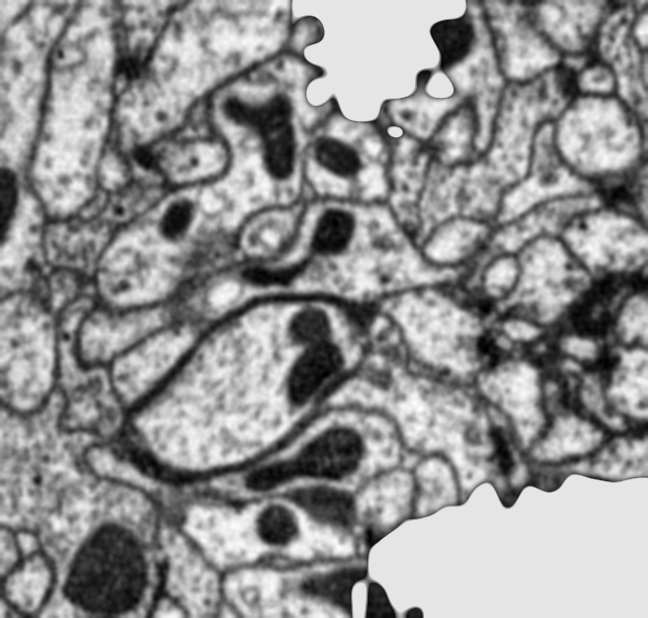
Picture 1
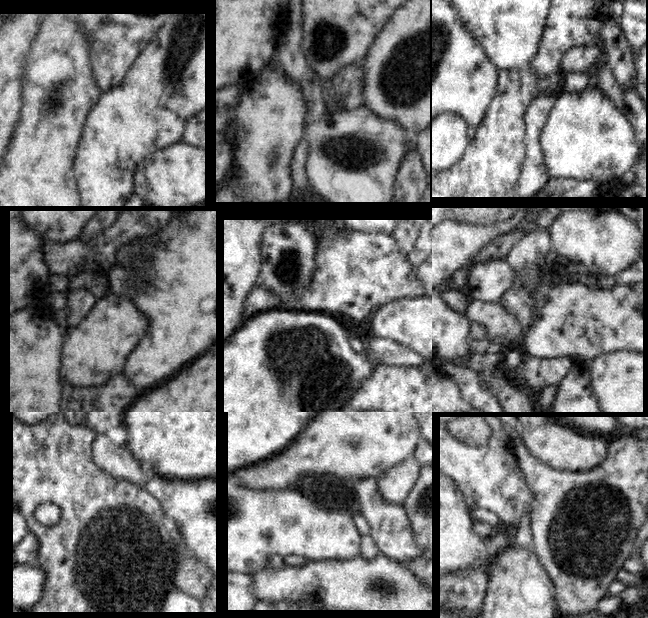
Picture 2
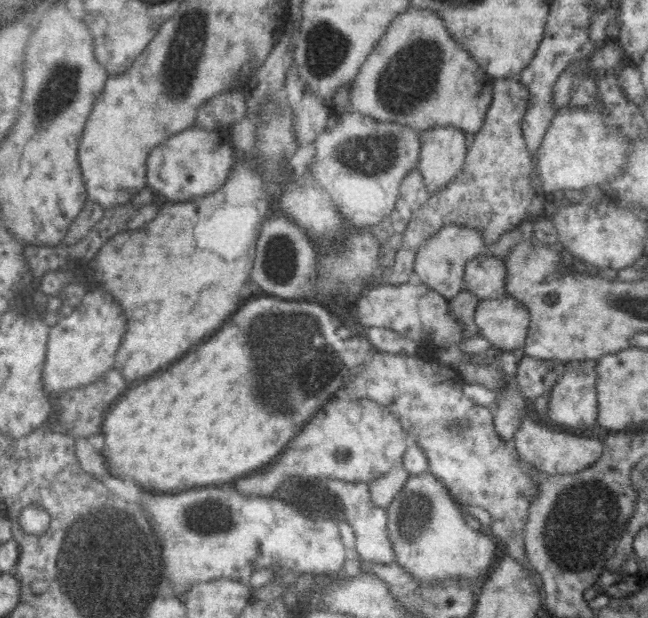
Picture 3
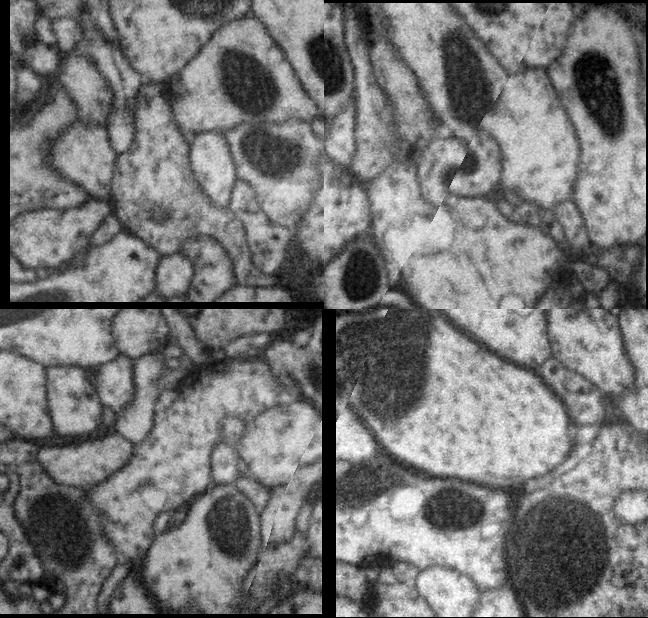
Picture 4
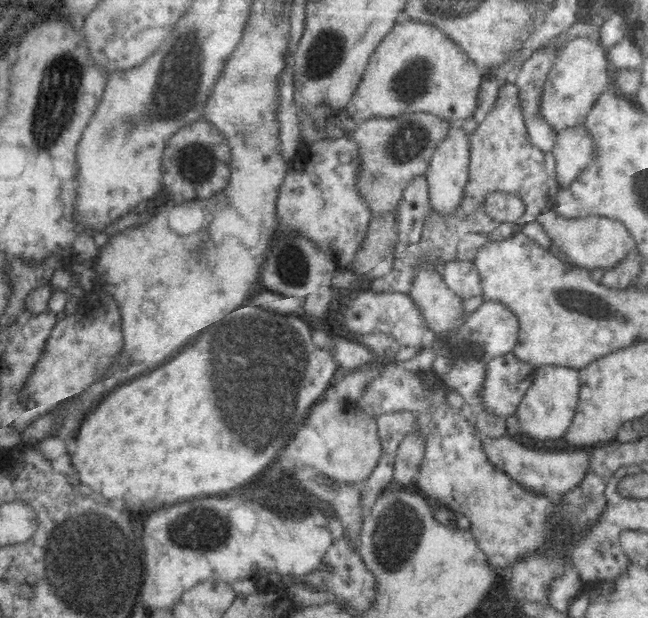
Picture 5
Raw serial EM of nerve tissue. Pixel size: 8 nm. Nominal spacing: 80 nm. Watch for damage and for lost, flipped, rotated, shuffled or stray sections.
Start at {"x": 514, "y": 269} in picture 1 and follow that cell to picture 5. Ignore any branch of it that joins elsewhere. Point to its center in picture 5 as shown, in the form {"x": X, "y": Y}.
{"x": 461, "y": 278}

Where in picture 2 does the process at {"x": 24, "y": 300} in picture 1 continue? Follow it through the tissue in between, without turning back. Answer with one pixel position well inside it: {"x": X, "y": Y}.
{"x": 20, "y": 357}

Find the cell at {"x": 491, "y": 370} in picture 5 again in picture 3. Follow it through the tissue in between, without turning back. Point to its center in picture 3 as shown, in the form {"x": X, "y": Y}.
{"x": 533, "y": 378}

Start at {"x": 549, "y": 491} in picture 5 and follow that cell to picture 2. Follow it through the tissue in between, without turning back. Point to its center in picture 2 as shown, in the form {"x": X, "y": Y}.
{"x": 558, "y": 447}

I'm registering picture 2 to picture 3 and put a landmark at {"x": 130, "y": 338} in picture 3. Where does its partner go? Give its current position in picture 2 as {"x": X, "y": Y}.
{"x": 139, "y": 342}

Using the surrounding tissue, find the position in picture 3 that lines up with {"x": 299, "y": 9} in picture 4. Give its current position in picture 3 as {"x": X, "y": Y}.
{"x": 353, "y": 7}

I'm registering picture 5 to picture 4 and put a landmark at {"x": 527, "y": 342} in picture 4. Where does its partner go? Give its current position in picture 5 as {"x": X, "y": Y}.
{"x": 148, "y": 348}

